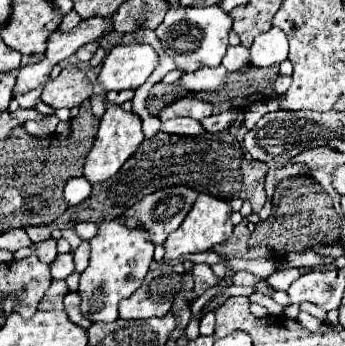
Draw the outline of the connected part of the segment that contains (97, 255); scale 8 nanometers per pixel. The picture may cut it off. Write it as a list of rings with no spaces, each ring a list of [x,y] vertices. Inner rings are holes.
[[[112,219],[98,225],[98,235],[90,239],[90,263],[86,271],[80,275],[80,297],[82,297],[82,315],[90,319],[92,323],[110,323],[118,319],[118,303],[126,297],[130,297],[142,283],[144,275],[150,269],[150,263],[154,259],[154,245],[148,243],[148,233],[142,227],[128,229],[120,219]]]

